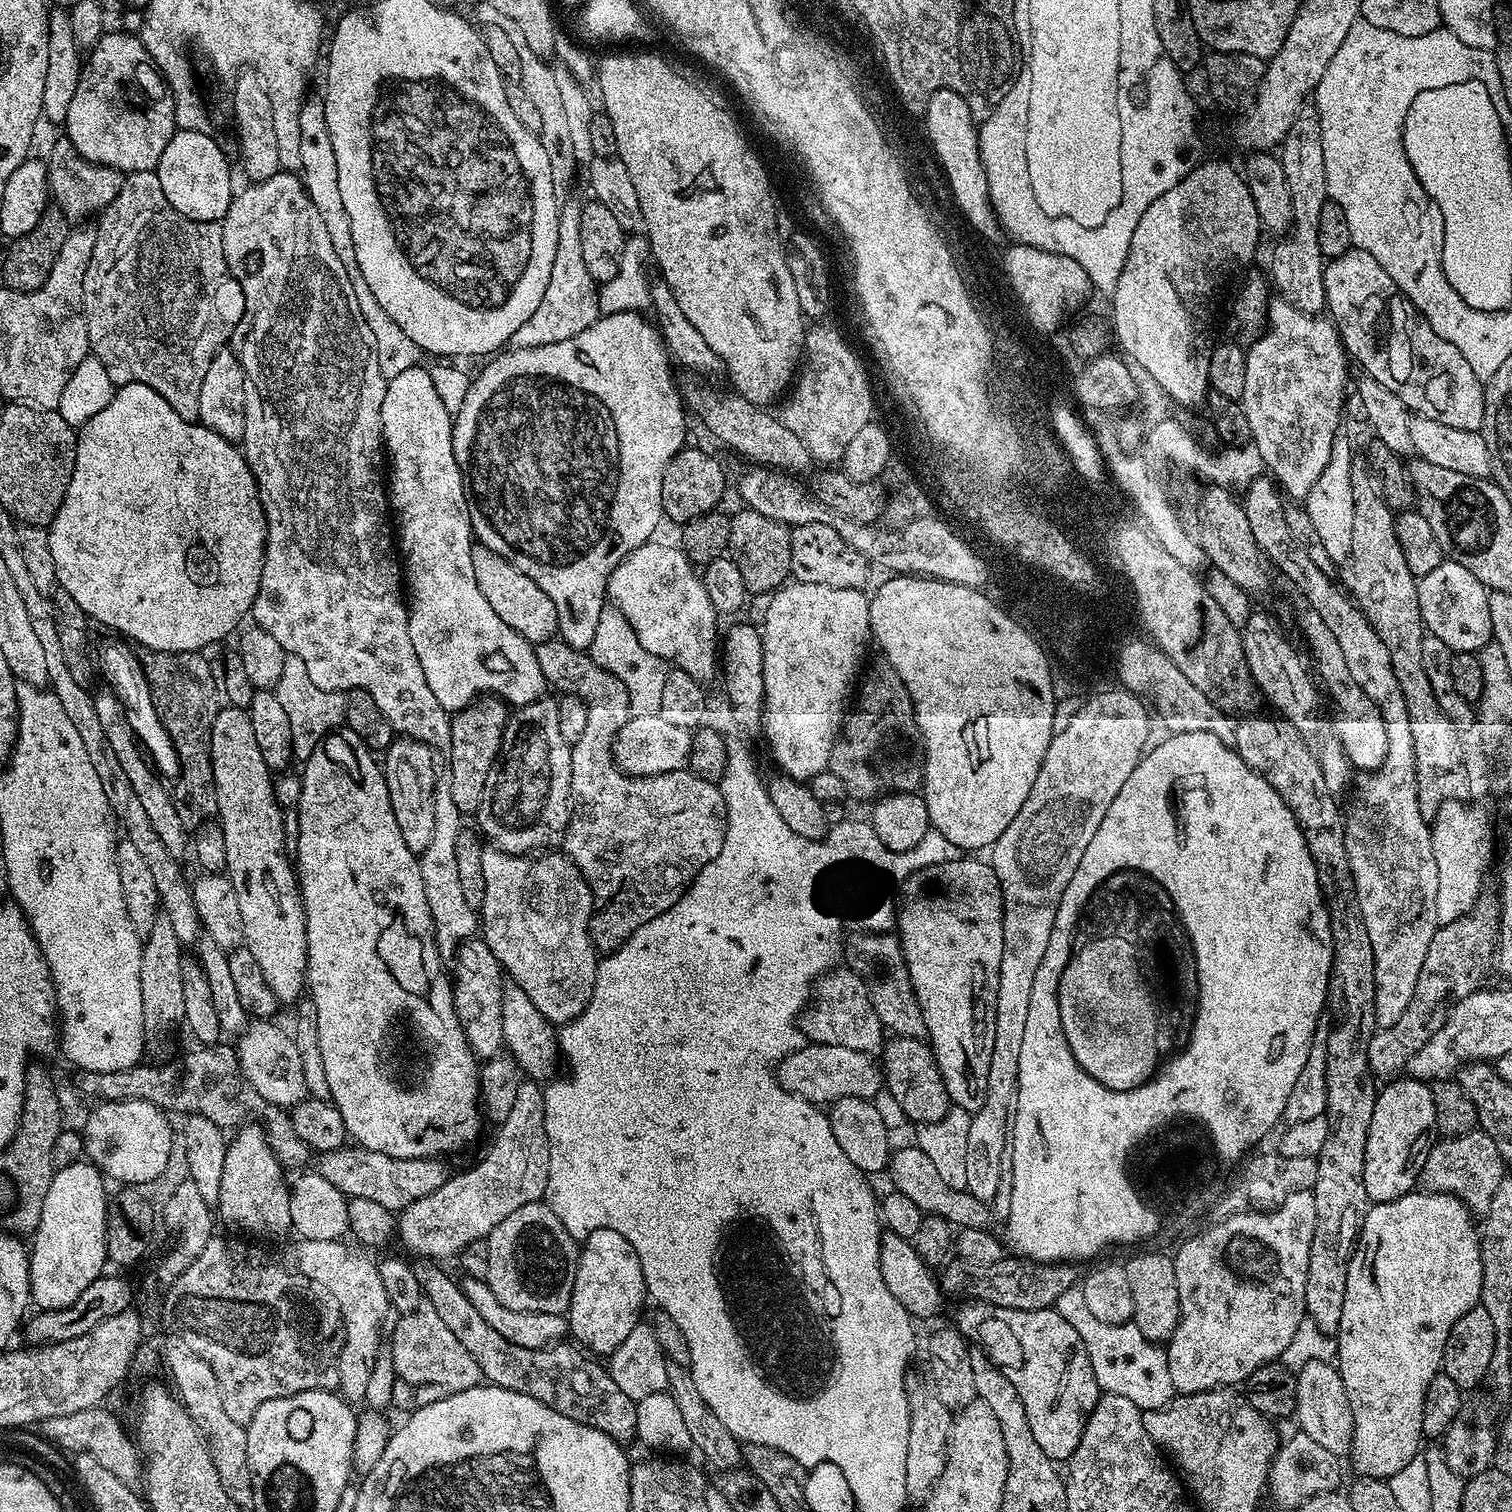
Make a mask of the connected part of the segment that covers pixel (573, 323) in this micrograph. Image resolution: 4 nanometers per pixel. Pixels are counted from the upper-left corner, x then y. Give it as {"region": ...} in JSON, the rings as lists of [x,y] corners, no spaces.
{"region":[[[569,198],[559,205],[558,218],[558,250],[554,250],[554,267],[550,269],[550,282],[546,286],[546,294],[542,294],[542,302],[538,302],[538,310],[514,330],[510,344],[513,348],[533,348],[534,346],[550,346],[550,342],[566,342],[566,338],[574,338],[574,334],[582,334],[586,326],[599,320],[598,281],[590,278],[590,270],[586,270],[586,261],[582,259],[582,214],[581,205]]]}

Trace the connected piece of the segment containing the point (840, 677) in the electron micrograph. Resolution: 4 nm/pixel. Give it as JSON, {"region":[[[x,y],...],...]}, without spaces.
{"region":[[[797,582],[785,583],[784,587],[776,589],[767,597],[768,609],[764,612],[762,623],[764,715],[760,717],[760,728],[764,732],[764,740],[768,743],[768,752],[773,762],[780,767],[777,769],[792,780],[810,782],[831,765],[832,747],[846,719],[846,705],[850,700],[848,687],[857,683],[861,671],[860,659],[868,644],[870,648],[872,627],[869,599],[869,593],[864,590]]]}

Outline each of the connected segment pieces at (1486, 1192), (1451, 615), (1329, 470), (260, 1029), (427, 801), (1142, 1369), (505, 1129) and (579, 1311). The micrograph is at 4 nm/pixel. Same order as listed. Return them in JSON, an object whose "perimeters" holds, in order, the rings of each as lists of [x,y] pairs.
{"perimeters":[[[[1473,1130],[1465,1136],[1453,1136],[1433,1143],[1424,1170],[1420,1173],[1419,1183],[1433,1193],[1457,1196],[1469,1212],[1483,1214],[1490,1210],[1490,1198],[1494,1198],[1494,1190],[1498,1190],[1498,1182],[1502,1182],[1505,1174],[1506,1165],[1498,1154],[1498,1146],[1494,1146],[1492,1139],[1484,1132]]],[[[1454,558],[1445,559],[1437,569],[1419,577],[1418,590],[1419,610],[1425,629],[1434,635],[1453,652],[1475,652],[1485,647],[1493,637],[1490,622],[1489,591],[1478,582],[1474,574]]],[[[1344,434],[1336,435],[1330,450],[1330,460],[1326,462],[1326,468],[1319,475],[1318,482],[1310,486],[1308,499],[1302,504],[1322,538],[1326,554],[1330,554],[1330,558],[1338,566],[1343,565],[1350,557],[1350,530],[1354,527],[1354,490],[1350,482],[1353,455],[1351,442]]],[[[253,1019],[235,1041],[236,1057],[246,1082],[250,1082],[250,1086],[254,1086],[254,1090],[258,1090],[266,1102],[291,1110],[308,1096],[306,1078],[302,1075],[302,1057],[298,1054],[295,1039],[272,1023],[276,1022]]],[[[407,738],[393,739],[391,746],[382,756],[384,781],[390,794],[394,818],[398,818],[398,830],[402,830],[402,839],[406,841],[406,846],[410,846],[410,850],[417,854],[430,846],[430,838],[434,834],[432,791],[436,789],[438,769],[432,756],[433,749],[427,744]]],[[[1079,1286],[1067,1288],[1054,1307],[1058,1314],[1062,1314],[1062,1318],[1066,1318],[1066,1322],[1070,1322],[1070,1326],[1074,1326],[1074,1330],[1078,1330],[1078,1338],[1082,1338],[1086,1346],[1086,1354],[1101,1393],[1122,1394],[1122,1398],[1130,1398],[1130,1402],[1134,1402],[1134,1406],[1138,1406],[1143,1413],[1161,1408],[1177,1395],[1170,1378],[1167,1351],[1161,1345],[1147,1340],[1136,1324],[1098,1322],[1098,1318],[1094,1318],[1094,1314],[1086,1307],[1086,1298],[1082,1298]]],[[[521,1083],[510,1114],[497,1128],[492,1149],[469,1172],[453,1175],[434,1194],[426,1194],[426,1198],[418,1198],[418,1202],[404,1208],[398,1240],[417,1252],[417,1257],[455,1257],[470,1242],[487,1238],[494,1226],[514,1214],[518,1206],[537,1203],[545,1195],[548,1139],[544,1137],[543,1091],[535,1083]]],[[[594,1230],[582,1242],[574,1290],[566,1313],[571,1335],[576,1335],[575,1343],[592,1354],[616,1352],[618,1346],[626,1342],[630,1330],[641,1323],[640,1311],[644,1308],[647,1296],[648,1287],[642,1278],[642,1262],[638,1262],[634,1246],[630,1246],[630,1242],[626,1242],[618,1230]]]]}

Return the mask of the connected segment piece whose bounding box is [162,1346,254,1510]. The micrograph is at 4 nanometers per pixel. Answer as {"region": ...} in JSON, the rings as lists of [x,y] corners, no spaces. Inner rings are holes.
{"region":[[[175,1346],[162,1352],[162,1360],[168,1363],[172,1371],[171,1383],[174,1385],[175,1395],[184,1403],[184,1409],[194,1418],[194,1426],[204,1436],[208,1443],[210,1458],[214,1458],[214,1466],[218,1470],[218,1478],[222,1482],[222,1490],[234,1498],[236,1505],[241,1510],[252,1508],[254,1486],[250,1466],[246,1462],[246,1427],[234,1422],[230,1414],[226,1414],[226,1405],[222,1402],[222,1394],[218,1386],[218,1374],[206,1362],[206,1358],[198,1358],[194,1350],[183,1346]],[[176,1383],[176,1384],[175,1384]]]}

